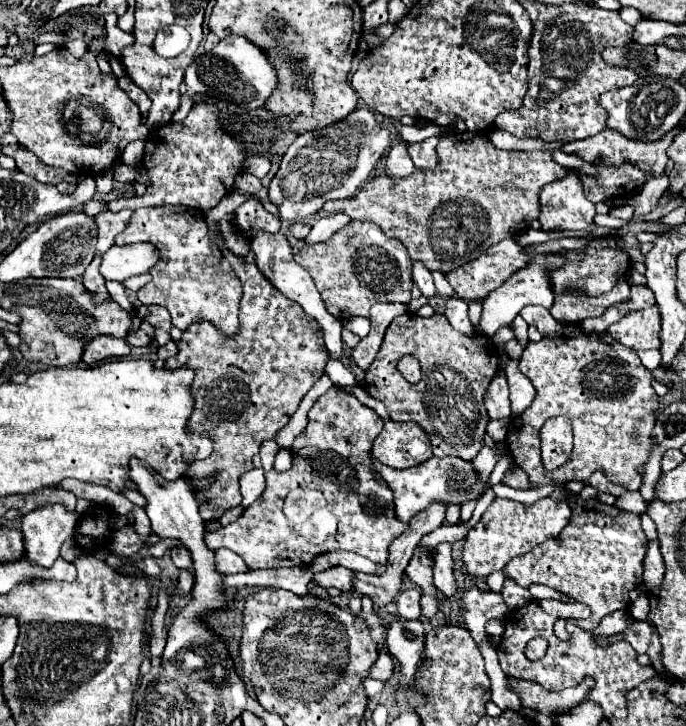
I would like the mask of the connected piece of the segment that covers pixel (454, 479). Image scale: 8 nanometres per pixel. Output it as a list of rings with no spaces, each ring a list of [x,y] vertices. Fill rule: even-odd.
[[[431,457],[429,461],[415,465],[411,469],[399,471],[391,467],[383,467],[379,461],[375,461],[375,469],[381,473],[381,477],[387,481],[389,489],[395,495],[395,515],[399,515],[399,521],[407,523],[413,515],[427,509],[431,503],[447,503],[447,505],[463,505],[471,499],[483,497],[487,491],[487,481],[479,481],[479,473],[475,471],[471,461],[465,461],[461,457]]]

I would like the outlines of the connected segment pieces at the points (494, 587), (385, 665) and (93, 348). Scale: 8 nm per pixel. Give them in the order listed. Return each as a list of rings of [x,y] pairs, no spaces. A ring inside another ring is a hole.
[[[499,570],[497,572],[492,573],[486,578],[486,583],[488,585],[488,589],[493,592],[501,592],[503,583],[504,583],[505,575],[503,570]]]
[[[381,651],[379,653],[379,659],[371,667],[371,677],[373,679],[381,679],[381,681],[389,681],[391,675],[393,675],[393,671],[395,671],[395,665],[393,665],[391,655],[385,653],[385,651]]]
[[[97,335],[85,343],[81,361],[91,365],[91,363],[99,363],[109,357],[125,357],[129,355],[129,351],[131,349],[123,339],[117,339],[111,335]]]

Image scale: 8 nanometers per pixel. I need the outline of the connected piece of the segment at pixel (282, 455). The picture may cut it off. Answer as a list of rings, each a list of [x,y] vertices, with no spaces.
[[[279,449],[277,457],[275,457],[275,469],[277,471],[287,471],[291,469],[291,463],[293,463],[293,455],[289,449]]]

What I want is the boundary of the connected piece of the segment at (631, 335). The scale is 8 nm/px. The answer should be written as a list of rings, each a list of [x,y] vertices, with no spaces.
[[[659,309],[629,311],[621,321],[611,325],[611,337],[635,351],[659,349]]]

